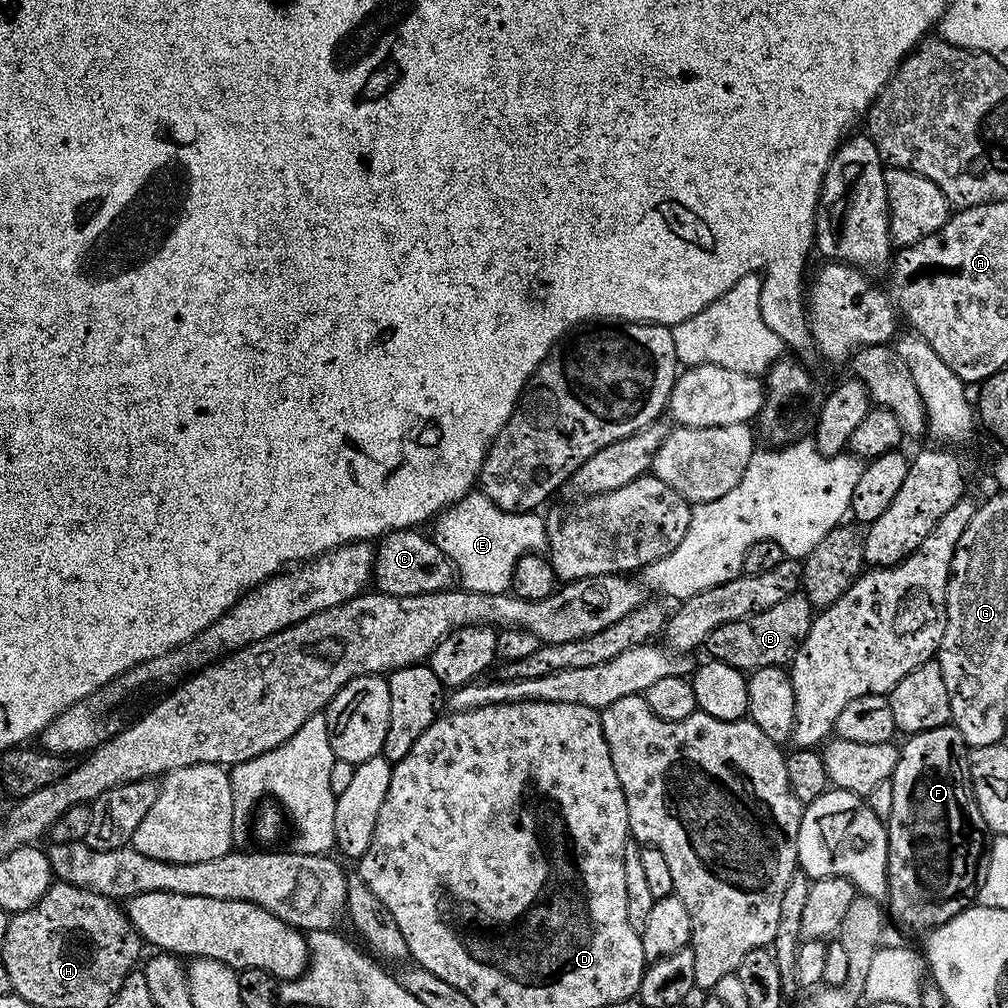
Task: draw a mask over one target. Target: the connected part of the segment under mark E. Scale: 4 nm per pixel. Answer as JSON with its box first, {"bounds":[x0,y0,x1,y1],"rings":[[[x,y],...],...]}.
{"bounds":[434,488,549,595],"rings":[[[481,488],[457,501],[452,511],[460,517],[452,517],[448,528],[434,539],[448,562],[453,585],[466,585],[479,595],[507,595],[515,585],[520,559],[543,553],[549,547],[547,522],[541,513],[506,513]]]}

